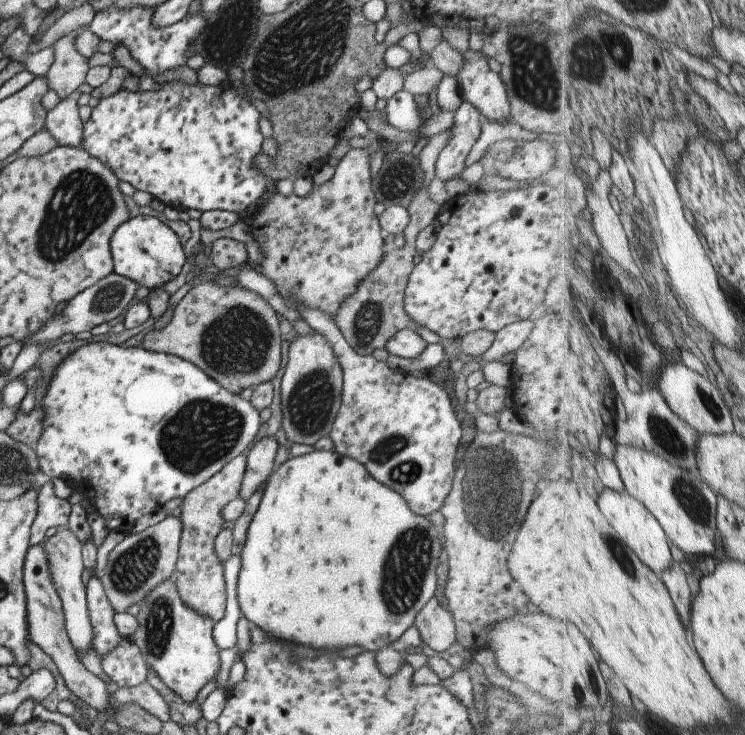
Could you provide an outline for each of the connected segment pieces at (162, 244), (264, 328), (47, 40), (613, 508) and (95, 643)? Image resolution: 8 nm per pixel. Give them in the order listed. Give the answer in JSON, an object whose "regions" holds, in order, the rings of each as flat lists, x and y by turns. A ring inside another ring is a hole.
{"regions":[[[149,215,131,217,122,223,112,235,110,248,113,272,149,289,160,289,176,278,186,262,181,238,158,218]],[[207,281,192,287,180,300,170,323,165,328,152,331,144,338,142,347,167,355,174,355,201,368,214,382,231,393,274,380,280,368,281,328,276,311,258,293,239,288,228,288,222,282]],[[87,2,80,6,76,4,73,10,56,20,56,22,41,35,40,39,31,41,28,45,28,52,37,53,40,50,52,46,54,41,58,40,61,36,69,32,74,32,86,25,89,26,95,14,90,3]],[[605,488,604,492,600,494,599,499,604,514,608,517,608,520,612,521,617,534,636,551,636,554,652,570,663,576,667,570,673,567,675,561,674,556,672,556,670,537,656,515,643,502,640,502,629,492,621,493,608,488]],[[98,576,91,578,85,589,88,614,93,628,91,648,96,650,102,659,117,646,122,636,114,625,115,610,109,603]]]}

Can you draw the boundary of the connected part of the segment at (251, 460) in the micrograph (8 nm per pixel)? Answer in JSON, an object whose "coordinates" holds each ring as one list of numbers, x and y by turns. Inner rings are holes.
{"coordinates":[[276,435,267,436,257,440,245,453,247,463,239,498,247,500,260,484,268,480,274,471,272,468,278,447]]}

